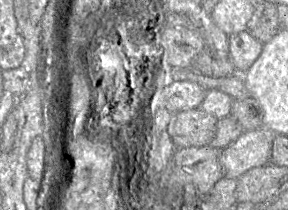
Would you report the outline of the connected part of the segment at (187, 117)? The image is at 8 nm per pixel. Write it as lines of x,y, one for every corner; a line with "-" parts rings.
200,107
173,113
167,126
176,149
208,146
216,133
217,119

